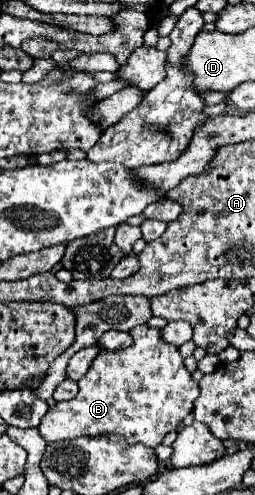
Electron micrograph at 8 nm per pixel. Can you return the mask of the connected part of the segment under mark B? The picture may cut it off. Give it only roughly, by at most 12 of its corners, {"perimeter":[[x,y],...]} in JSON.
{"perimeter":[[161,329],[101,351],[47,443],[115,433],[157,447],[199,385]]}

